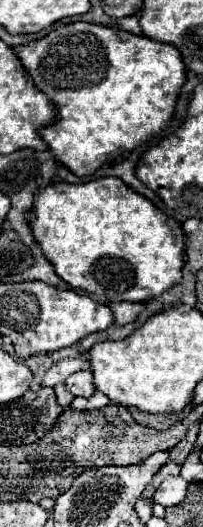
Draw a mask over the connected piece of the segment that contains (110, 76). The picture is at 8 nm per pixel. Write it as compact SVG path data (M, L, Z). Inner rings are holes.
M73 22L73 24L65 24L65 26L59 26L55 30L51 30L47 36L43 36L41 40L33 40L33 42L27 42L23 44L19 50L17 50L17 58L21 60L23 68L29 72L29 76L33 78L35 86L57 106L57 120L51 124L51 126L41 126L39 128L39 136L45 140L45 144L49 146L51 154L61 162L65 164L73 174L77 176L89 176L93 174L95 170L99 170L105 162L111 162L117 154L123 154L123 152L129 152L133 148L137 148L139 144L143 144L151 134L159 132L161 128L165 128L169 124L169 120L173 118L173 108L175 108L175 102L177 102L177 96L179 96L179 88L185 84L185 64L181 62L181 54L175 46L169 46L165 42L157 42L157 40L151 40L151 38L145 38L145 36L137 36L137 34L131 34L131 32L125 32L121 28L115 28L115 26L99 26L99 24L89 24L89 22Z

